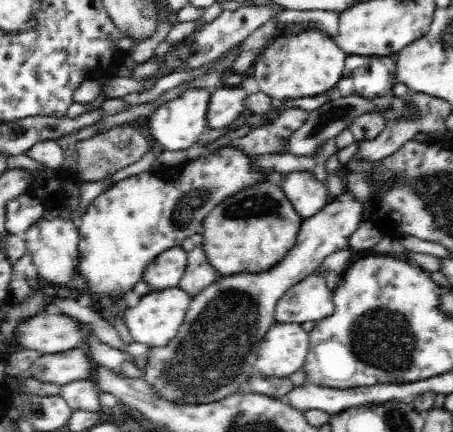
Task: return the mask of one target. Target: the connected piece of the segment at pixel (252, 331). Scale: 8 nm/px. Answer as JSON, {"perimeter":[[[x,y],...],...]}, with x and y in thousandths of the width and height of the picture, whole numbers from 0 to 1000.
{"perimeter":[[[757,440],[753,454],[720,470],[709,488],[678,505],[664,523],[656,546],[653,572],[629,593],[625,609],[598,627],[581,634],[528,634],[483,641],[479,653],[466,657],[435,683],[426,683],[426,699],[417,711],[413,736],[397,759],[397,773],[377,785],[362,803],[329,806],[327,840],[311,840],[318,856],[311,873],[320,884],[336,889],[355,917],[391,935],[457,935],[475,931],[523,905],[541,875],[561,866],[561,845],[567,836],[567,808],[583,785],[585,771],[607,750],[603,718],[607,704],[653,655],[664,655],[673,639],[691,634],[722,590],[764,574],[770,551],[801,514],[801,472],[784,463],[775,442]]]}

